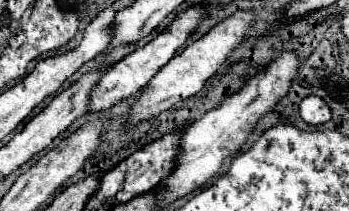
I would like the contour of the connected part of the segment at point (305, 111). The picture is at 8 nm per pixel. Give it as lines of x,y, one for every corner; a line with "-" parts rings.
306,97
300,103
300,117
308,125
322,125
322,123
330,121
330,109
324,103
324,99
320,99
320,97

